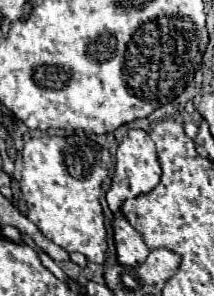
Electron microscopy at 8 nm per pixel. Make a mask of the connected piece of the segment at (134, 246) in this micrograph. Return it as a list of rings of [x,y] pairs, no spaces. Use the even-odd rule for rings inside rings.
[[[121,213],[115,215],[113,229],[115,229],[117,259],[121,259],[119,263],[129,265],[129,267],[141,265],[149,255],[149,247],[145,245],[143,237],[129,225],[129,221]]]

